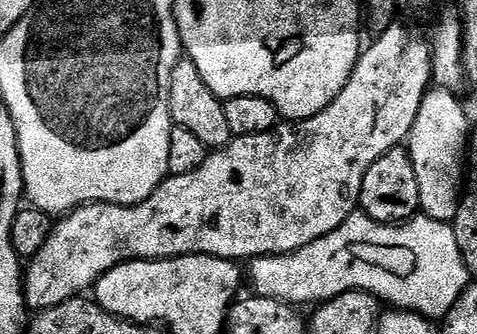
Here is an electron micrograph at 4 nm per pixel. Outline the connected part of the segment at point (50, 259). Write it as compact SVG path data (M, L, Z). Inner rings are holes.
M395 24L390 28L386 29L386 32L382 32L380 37L377 37L375 41L372 43L373 46L363 51L361 53L359 60L356 62L356 67L354 68L354 72L350 76L350 80L346 84L346 88L342 88L342 92L338 92L338 96L334 99L332 103L330 103L326 108L322 108L322 112L318 112L313 116L313 118L307 118L306 120L302 120L301 122L289 122L285 121L283 124L279 126L275 126L270 132L262 132L258 136L242 136L241 138L233 137L232 141L228 143L227 146L220 147L219 150L209 153L208 159L202 164L202 168L198 168L194 172L186 172L185 174L173 174L167 178L165 178L163 184L159 186L159 188L151 194L149 198L147 198L144 202L139 202L138 204L134 204L133 206L119 206L118 204L110 204L109 202L90 202L83 206L76 207L75 210L63 215L59 219L60 222L57 224L56 227L53 228L52 234L51 230L50 233L45 237L44 241L41 242L39 250L35 251L34 257L36 258L33 260L32 263L26 266L26 302L29 307L36 306L35 309L37 311L42 310L49 310L52 306L57 306L58 304L62 304L66 300L70 300L71 298L79 298L85 292L91 291L93 287L95 287L96 282L98 279L101 278L106 272L110 272L110 268L114 266L120 266L123 262L152 262L156 258L181 258L182 256L186 256L187 254L209 254L210 256L218 256L219 258L230 258L233 260L241 260L240 258L245 258L245 260L251 260L253 258L267 258L270 254L292 254L296 250L301 250L306 244L310 244L314 240L318 240L322 236L326 236L330 232L334 232L338 229L342 223L348 219L349 214L357 213L359 204L360 204L360 193L362 192L362 180L366 176L366 172L369 170L370 167L374 164L374 160L378 160L382 156L386 156L386 152L390 152L394 149L395 146L401 145L407 139L408 135L411 132L412 125L415 122L415 117L418 116L419 106L422 104L422 100L425 94L428 93L430 89L430 83L432 82L432 47L429 45L427 41L424 42L422 39L419 38L418 35L415 34L412 30L407 30L406 27L401 26L401 24Z

